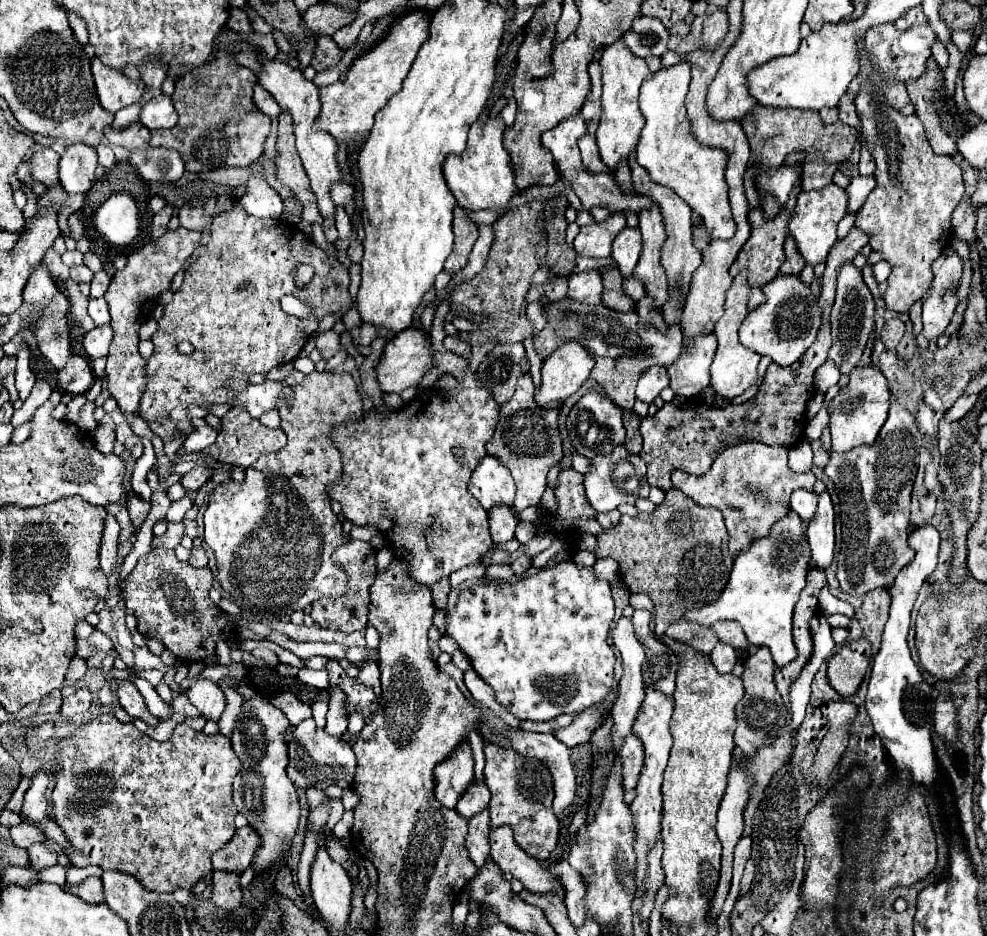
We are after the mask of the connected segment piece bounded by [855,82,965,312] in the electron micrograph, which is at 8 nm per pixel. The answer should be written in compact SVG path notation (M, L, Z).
M873 82L861 84L861 88L855 96L855 106L857 106L857 114L861 120L861 132L865 136L867 148L877 162L877 170L875 170L877 186L871 190L865 204L857 212L855 226L869 234L869 246L875 252L883 252L885 260L893 266L891 276L887 280L889 288L883 296L887 308L891 308L895 312L909 312L911 304L917 302L929 290L929 282L933 282L931 262L949 244L951 214L965 194L961 168L953 162L951 156L935 154L931 150L927 138L925 138L925 130L923 130L919 118L917 116L903 116L899 110L891 108L883 98L881 88L875 86Z

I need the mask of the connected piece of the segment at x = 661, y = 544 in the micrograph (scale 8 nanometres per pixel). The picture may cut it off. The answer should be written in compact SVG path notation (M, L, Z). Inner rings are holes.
M675 488L665 494L663 504L659 504L651 514L639 512L637 516L621 516L617 526L599 534L597 558L607 556L619 562L621 578L633 594L645 592L653 600L657 636L663 636L663 632L677 622L687 608L699 608L717 600L733 568L733 556L727 548L727 530L721 512L717 508L695 504ZM677 510L689 510L693 524L689 534L675 536L669 532L667 522Z

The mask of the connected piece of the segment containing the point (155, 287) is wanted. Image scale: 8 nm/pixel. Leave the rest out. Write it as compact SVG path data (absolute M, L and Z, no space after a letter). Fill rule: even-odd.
M177 228L177 230L167 230L157 242L149 242L143 248L135 250L127 258L127 266L123 270L117 270L107 292L105 300L109 304L109 314L111 314L111 326L115 330L113 342L109 346L107 354L107 388L111 396L117 400L121 410L127 410L137 416L137 402L147 386L147 360L139 354L137 344L139 344L139 328L141 324L150 318L151 313L159 296L169 290L173 276L183 268L185 260L201 246L201 232L187 230L187 228Z

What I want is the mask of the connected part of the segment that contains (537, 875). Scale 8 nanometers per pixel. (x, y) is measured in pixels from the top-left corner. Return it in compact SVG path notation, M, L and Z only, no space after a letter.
M497 826L489 834L489 846L491 846L491 858L493 862L503 870L513 874L513 878L521 880L529 892L545 894L549 892L557 880L549 874L549 870L529 854L525 854L515 838L513 830L509 826Z

